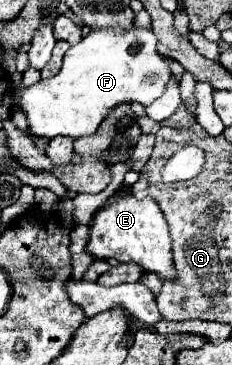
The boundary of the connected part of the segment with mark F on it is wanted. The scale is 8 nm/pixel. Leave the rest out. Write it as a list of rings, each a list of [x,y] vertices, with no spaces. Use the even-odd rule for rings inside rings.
[[[133,25],[131,29],[91,29],[87,37],[83,37],[77,45],[69,49],[63,57],[63,67],[57,77],[41,79],[31,87],[23,87],[21,83],[17,89],[21,91],[21,105],[23,113],[27,115],[29,133],[41,139],[53,139],[57,135],[69,135],[73,139],[83,135],[93,135],[101,121],[121,103],[141,103],[151,105],[157,97],[163,95],[167,83],[173,79],[169,61],[157,53],[157,37],[151,29]]]

